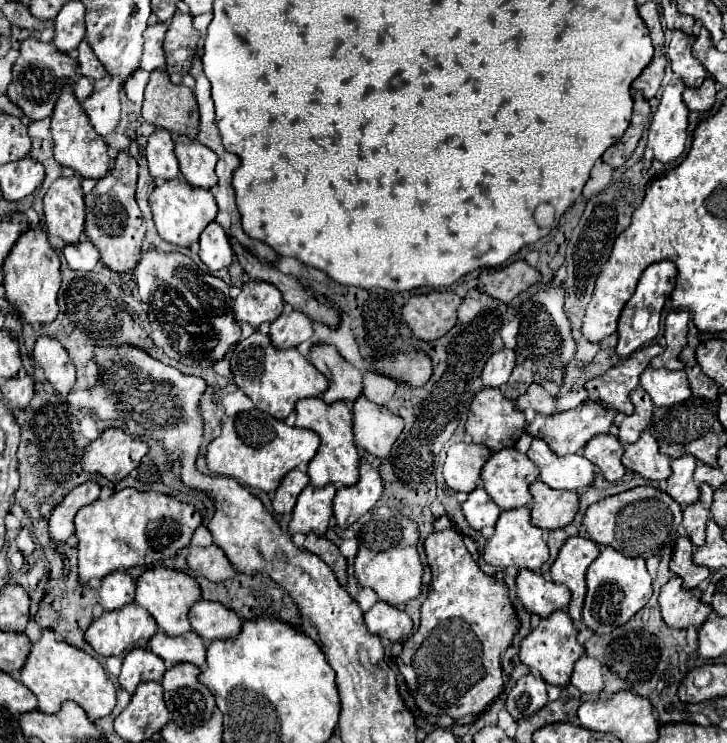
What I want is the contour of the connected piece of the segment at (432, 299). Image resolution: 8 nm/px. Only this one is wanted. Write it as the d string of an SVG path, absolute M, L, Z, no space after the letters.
M428 292L428 294L416 294L402 306L402 318L408 324L408 328L414 332L420 340L436 340L444 336L454 324L456 324L456 308L460 306L462 298L454 292Z

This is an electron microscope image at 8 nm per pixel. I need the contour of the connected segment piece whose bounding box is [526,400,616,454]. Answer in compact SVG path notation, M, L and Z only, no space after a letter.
M586 400L578 408L568 410L568 412L562 412L562 414L536 416L536 420L526 426L526 430L532 436L540 436L540 438L544 436L556 454L562 454L562 452L576 454L578 450L582 450L588 444L588 440L592 436L606 434L608 428L614 424L614 416L616 416L616 410L606 408L606 406L602 406L600 402L594 402L594 400Z

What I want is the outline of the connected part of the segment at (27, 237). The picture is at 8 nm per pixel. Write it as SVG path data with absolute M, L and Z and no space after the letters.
M30 228L24 232L24 238L18 238L12 252L4 262L4 298L16 308L20 318L30 326L50 324L58 316L56 294L60 288L60 258L52 250L46 232L38 228Z

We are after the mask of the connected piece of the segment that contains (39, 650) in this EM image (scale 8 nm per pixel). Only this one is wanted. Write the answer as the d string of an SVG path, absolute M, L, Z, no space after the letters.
M46 628L42 636L32 642L30 654L26 658L26 664L18 672L18 678L32 690L32 694L38 698L38 708L46 714L54 714L56 710L60 710L62 702L74 700L86 710L88 718L96 722L98 718L108 716L116 704L116 688L106 676L102 664L84 650L58 640L52 628Z

